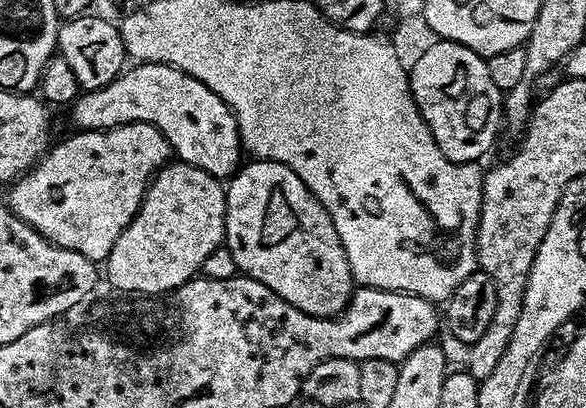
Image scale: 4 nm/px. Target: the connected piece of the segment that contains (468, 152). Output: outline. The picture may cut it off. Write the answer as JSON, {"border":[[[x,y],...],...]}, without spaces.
{"border":[[[439,39],[428,53],[420,59],[408,72],[410,76],[410,92],[418,112],[424,117],[436,145],[440,145],[440,153],[453,163],[472,163],[481,160],[481,155],[490,151],[494,138],[498,135],[498,123],[503,122],[502,101],[504,93],[496,89],[492,76],[488,73],[488,65],[483,56],[477,55],[459,43],[447,39]]]}

